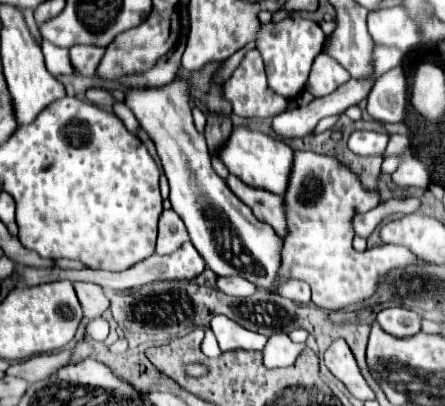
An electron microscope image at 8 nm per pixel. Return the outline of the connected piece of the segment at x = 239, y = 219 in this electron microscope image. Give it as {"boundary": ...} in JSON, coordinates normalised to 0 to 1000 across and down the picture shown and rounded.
{"boundary":[[[393,195],[380,209],[344,219],[285,219],[281,259],[299,273],[312,308],[353,362],[366,426],[384,461],[384,510],[411,539],[429,599],[483,677],[537,677],[578,707],[604,712],[631,648],[631,589],[609,554],[578,544],[546,495],[524,485],[510,451],[479,421],[474,377],[461,333],[434,308],[427,266],[429,209],[420,195]]]}

